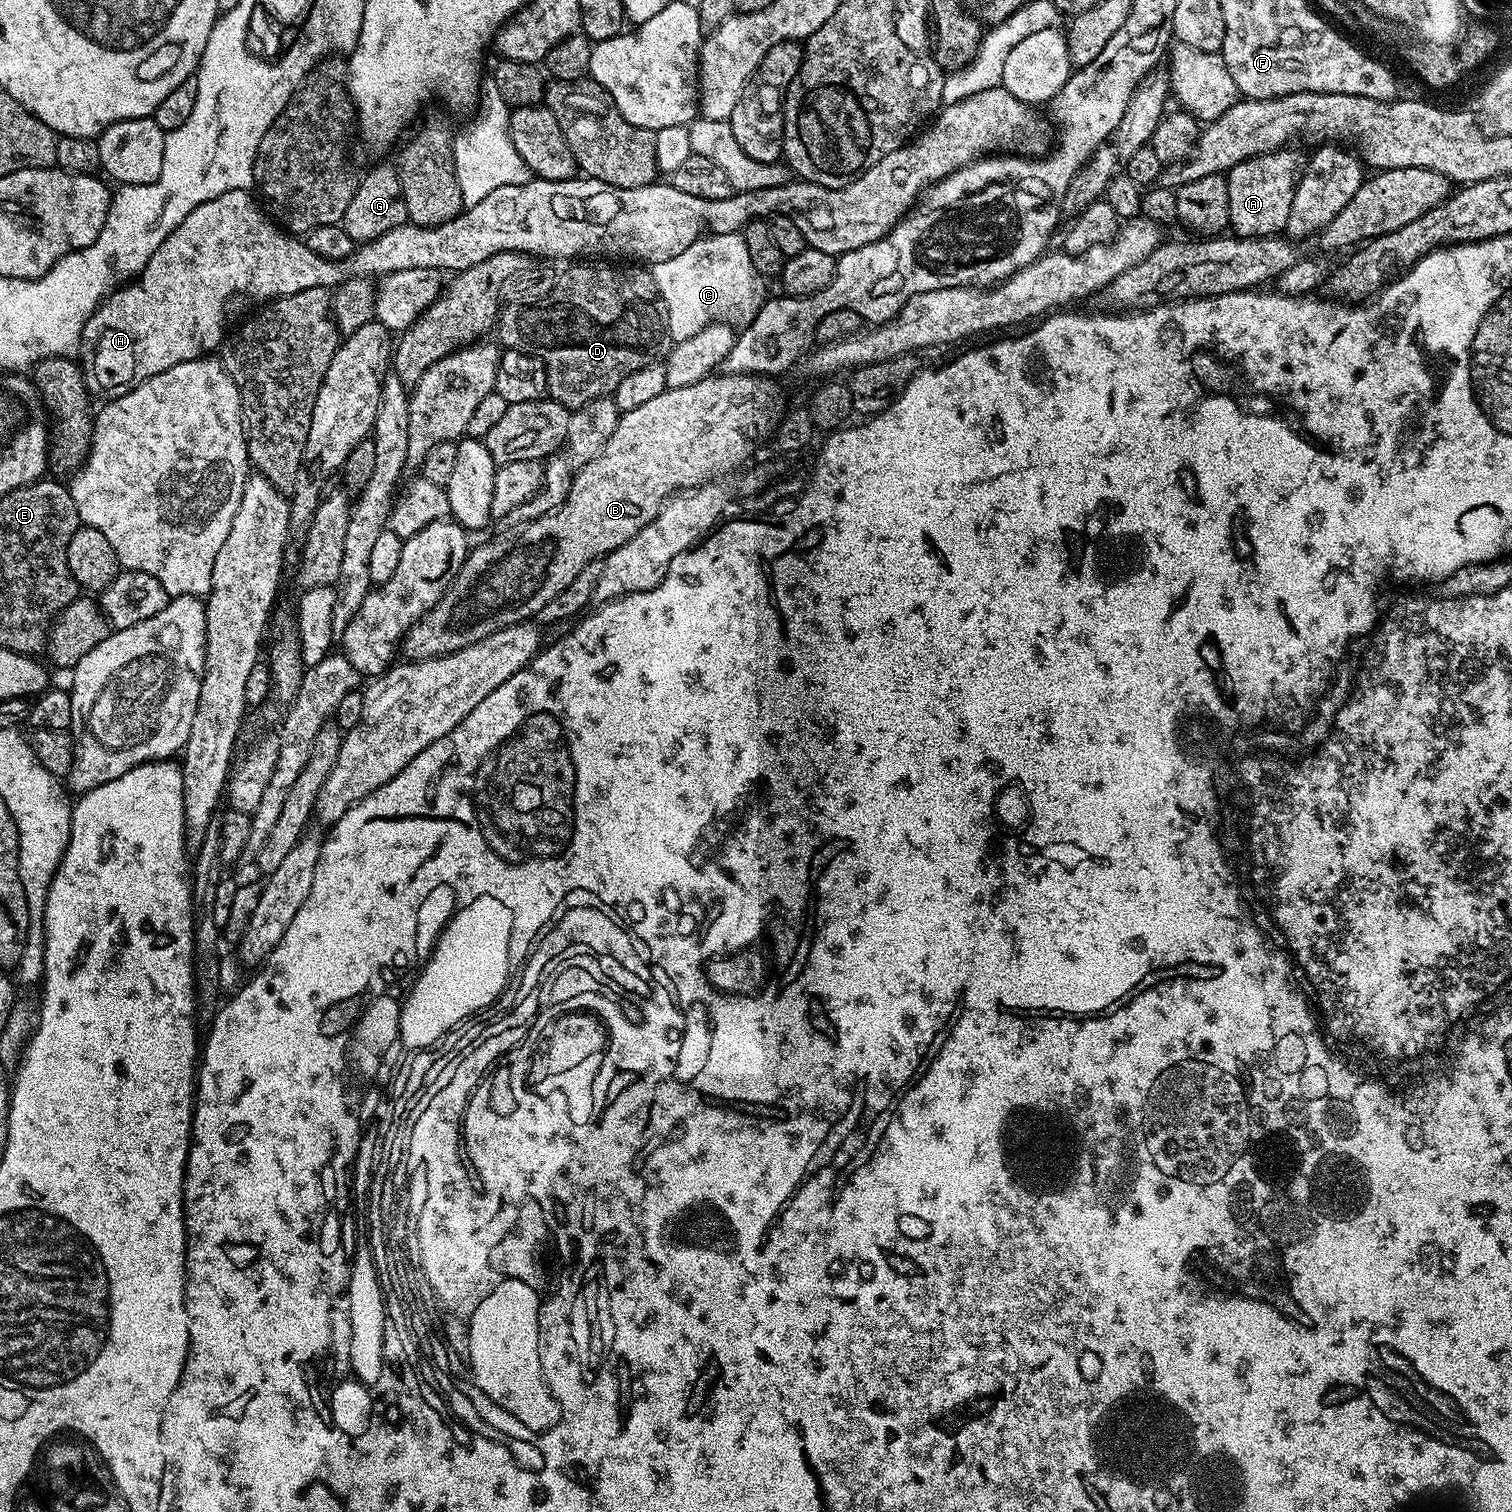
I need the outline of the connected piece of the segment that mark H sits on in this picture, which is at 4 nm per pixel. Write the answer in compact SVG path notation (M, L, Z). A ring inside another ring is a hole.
M242 188L230 190L190 210L190 214L186 214L180 225L165 238L162 246L154 250L138 279L117 291L92 313L84 324L83 371L92 382L100 376L132 376L138 385L182 362L215 353L226 339L224 331L228 328L228 316L240 316L247 308L255 309L277 297L296 294L311 287L335 289L345 276L343 263L324 260L314 254L303 239L273 223L251 191Z

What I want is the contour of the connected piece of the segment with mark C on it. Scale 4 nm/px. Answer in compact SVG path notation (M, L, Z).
M734 232L697 238L682 254L651 265L650 271L664 300L668 335L676 342L693 338L709 324L726 323L741 330L758 314L766 299L760 285L762 277L750 262L744 237Z

